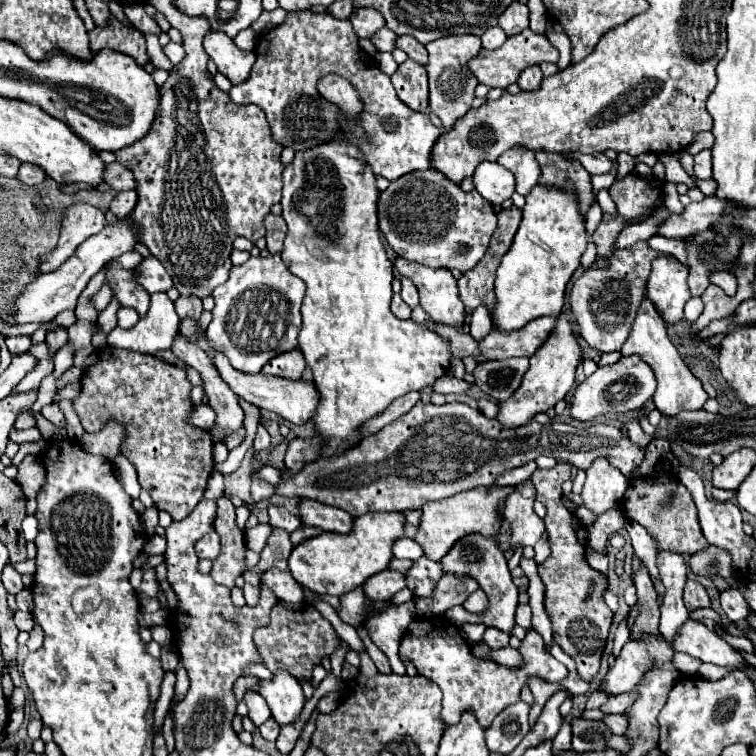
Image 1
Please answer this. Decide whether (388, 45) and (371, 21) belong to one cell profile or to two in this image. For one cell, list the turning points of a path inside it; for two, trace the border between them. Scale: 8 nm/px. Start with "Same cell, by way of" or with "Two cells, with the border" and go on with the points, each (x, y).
Two cells, with the border (369, 38), (370, 36), (372, 36), (372, 34), (375, 34), (380, 28), (383, 28), (385, 25)

